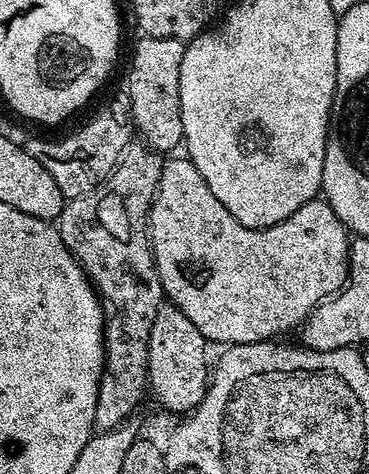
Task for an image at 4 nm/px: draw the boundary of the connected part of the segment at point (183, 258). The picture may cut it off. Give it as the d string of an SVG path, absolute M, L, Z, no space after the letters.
M187 157L171 159L169 158L165 162L162 177L158 181L158 189L152 197L152 207L148 211L148 242L152 245L152 259L156 262L156 272L167 302L173 303L178 310L186 313L186 317L190 317L190 321L194 321L194 325L198 325L198 333L202 333L209 344L235 345L238 343L266 343L275 340L277 338L275 335L284 335L287 331L294 330L296 326L297 330L324 300L332 298L347 283L350 266L348 261L350 232L344 226L344 222L334 213L334 209L330 209L330 205L325 203L323 198L317 197L306 201L306 205L302 205L302 209L290 213L290 217L286 217L286 221L273 227L263 229L247 227L239 223L229 213L226 205L222 205L222 201L218 201L218 197L214 197L214 193L210 193L210 185L206 185L206 181L202 181L202 173L198 173L198 169L191 159Z

